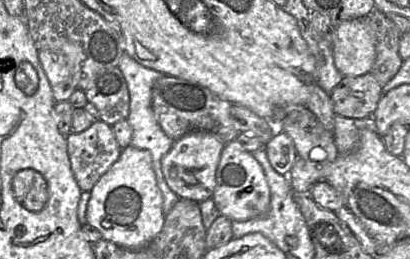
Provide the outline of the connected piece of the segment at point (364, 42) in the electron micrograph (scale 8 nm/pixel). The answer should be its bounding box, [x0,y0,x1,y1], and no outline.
[332,17,375,76]

